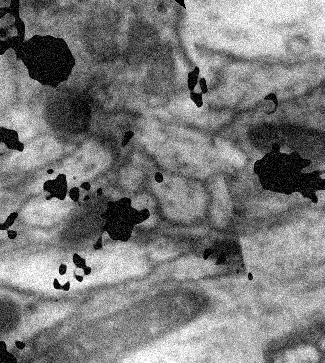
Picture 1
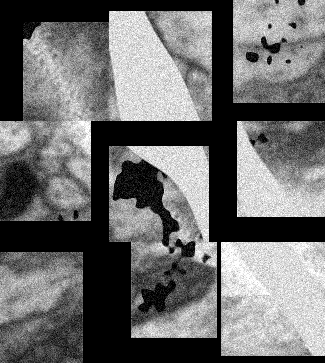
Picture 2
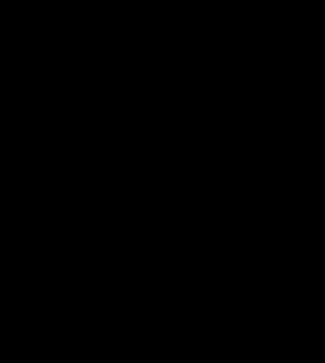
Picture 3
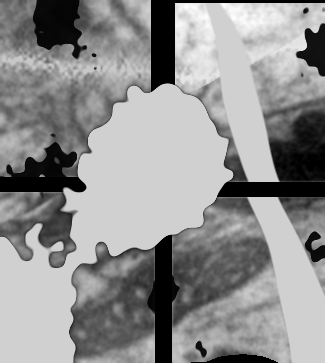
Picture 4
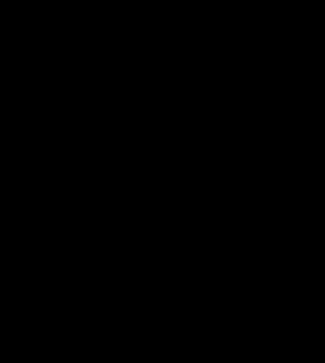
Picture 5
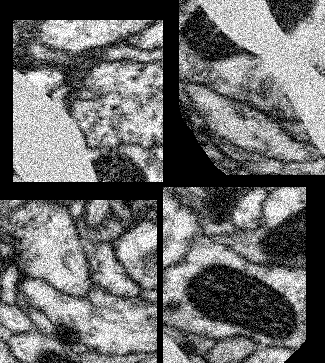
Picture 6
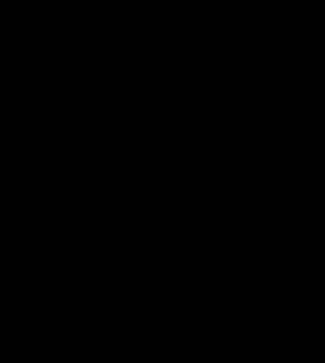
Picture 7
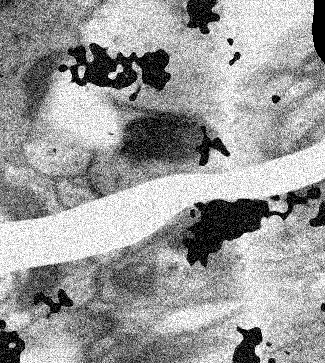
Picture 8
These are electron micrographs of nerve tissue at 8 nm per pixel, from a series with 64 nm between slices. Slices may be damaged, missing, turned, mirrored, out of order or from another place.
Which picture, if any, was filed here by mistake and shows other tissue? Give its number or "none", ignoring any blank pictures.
6

